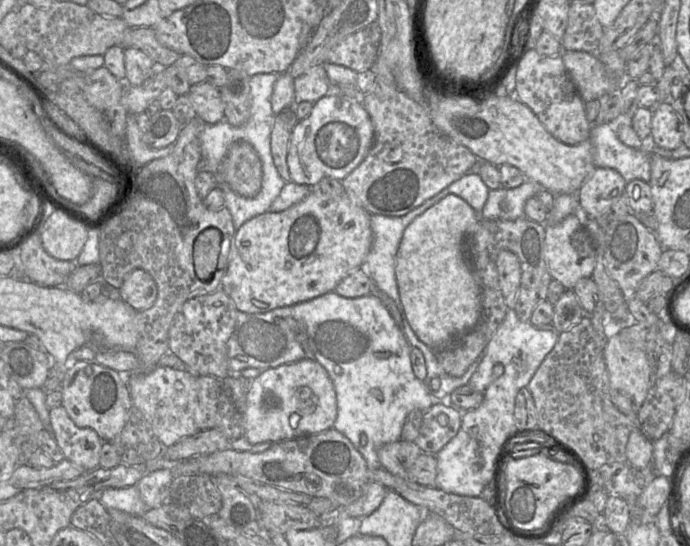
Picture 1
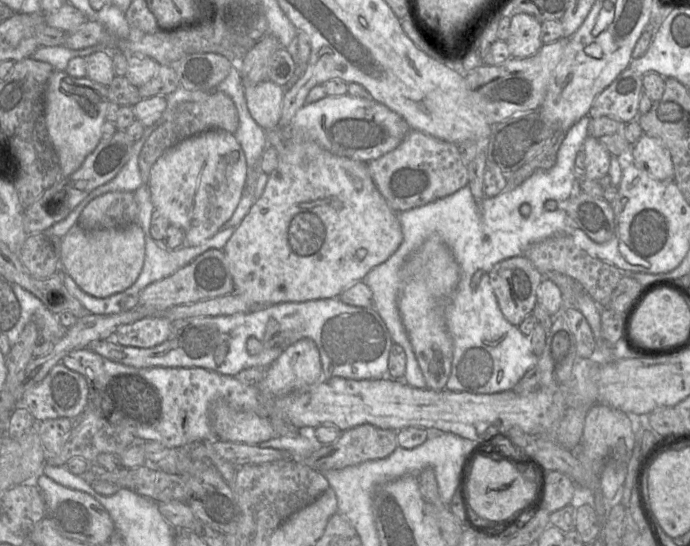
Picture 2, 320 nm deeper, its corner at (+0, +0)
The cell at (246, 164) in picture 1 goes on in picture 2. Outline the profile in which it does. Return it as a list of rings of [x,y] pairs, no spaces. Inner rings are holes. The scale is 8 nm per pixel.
[[[211,129],[165,151],[152,166],[149,188],[154,209],[184,231],[183,246],[198,246],[214,236],[235,212],[247,179],[245,153],[234,134]]]

